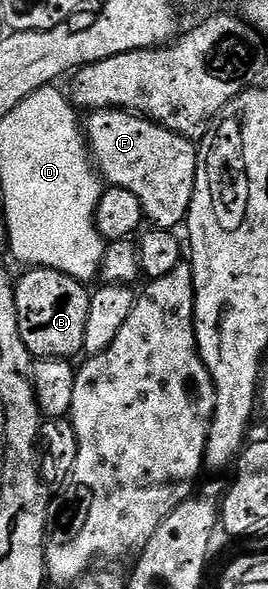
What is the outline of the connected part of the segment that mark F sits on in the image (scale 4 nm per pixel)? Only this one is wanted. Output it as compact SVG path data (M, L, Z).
M100 108L92 111L85 120L85 139L89 145L91 159L102 179L112 188L124 188L141 202L144 217L154 227L175 230L186 221L187 211L193 198L195 179L197 178L196 145L183 136L163 128L150 118L144 118L133 112L124 112L122 108Z

